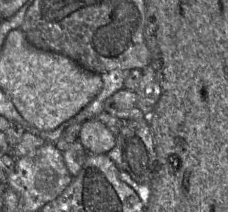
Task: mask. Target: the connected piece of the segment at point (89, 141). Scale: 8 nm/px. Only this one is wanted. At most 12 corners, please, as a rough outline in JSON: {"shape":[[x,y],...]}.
{"shape":[[99,119],[81,124],[78,141],[90,154],[106,154],[116,136]]}

